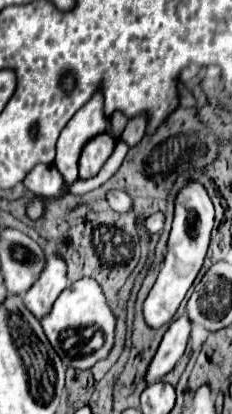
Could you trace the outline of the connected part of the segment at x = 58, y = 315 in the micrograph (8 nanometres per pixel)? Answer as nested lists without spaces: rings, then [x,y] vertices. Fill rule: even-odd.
[[[81,278],[67,286],[55,300],[51,312],[41,318],[41,326],[45,330],[47,340],[57,350],[65,366],[87,370],[97,360],[105,358],[113,348],[115,316],[109,304],[105,302],[101,286],[93,278]]]

